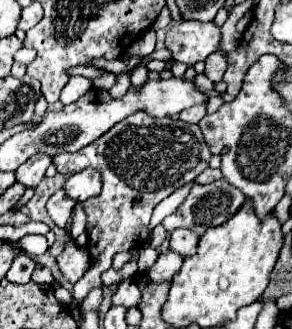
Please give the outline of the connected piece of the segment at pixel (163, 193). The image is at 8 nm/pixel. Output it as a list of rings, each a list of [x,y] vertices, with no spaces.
[[[144,111],[130,115],[120,121],[92,145],[80,149],[78,153],[60,153],[60,157],[86,157],[80,165],[74,167],[94,167],[102,173],[102,193],[94,199],[84,201],[84,209],[88,215],[88,253],[90,253],[90,269],[86,275],[74,283],[74,301],[78,305],[94,287],[102,287],[100,275],[110,269],[112,257],[118,251],[128,251],[134,247],[142,247],[146,241],[144,225],[148,225],[152,209],[178,187],[188,181],[194,181],[198,173],[202,173],[210,163],[210,149],[204,143],[198,125],[184,123],[180,119],[164,117],[154,119]]]

